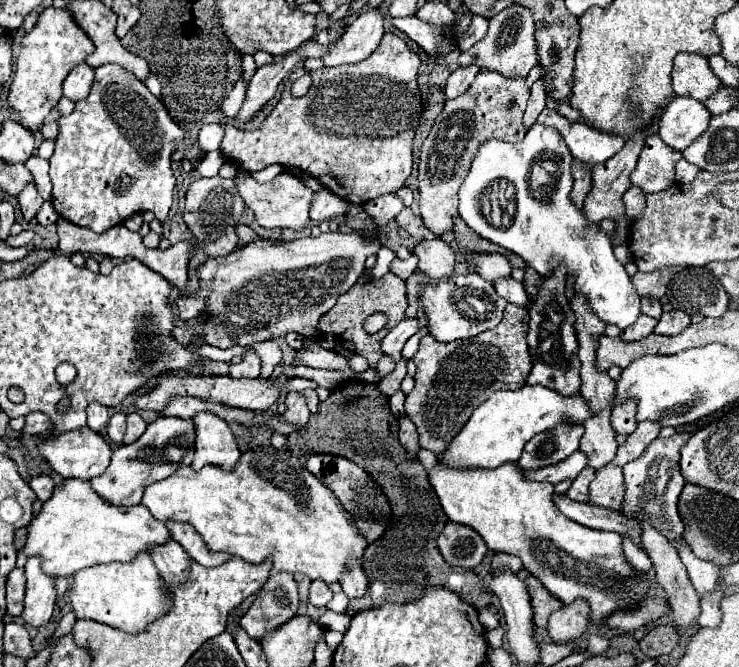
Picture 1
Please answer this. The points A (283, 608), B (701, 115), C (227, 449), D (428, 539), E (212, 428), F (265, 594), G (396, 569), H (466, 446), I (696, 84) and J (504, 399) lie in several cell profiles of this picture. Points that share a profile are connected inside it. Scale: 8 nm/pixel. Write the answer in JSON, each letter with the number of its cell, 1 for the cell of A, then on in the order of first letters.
{"A":1,"B":2,"C":3,"D":4,"E":3,"F":1,"G":4,"H":5,"I":6,"J":5}

